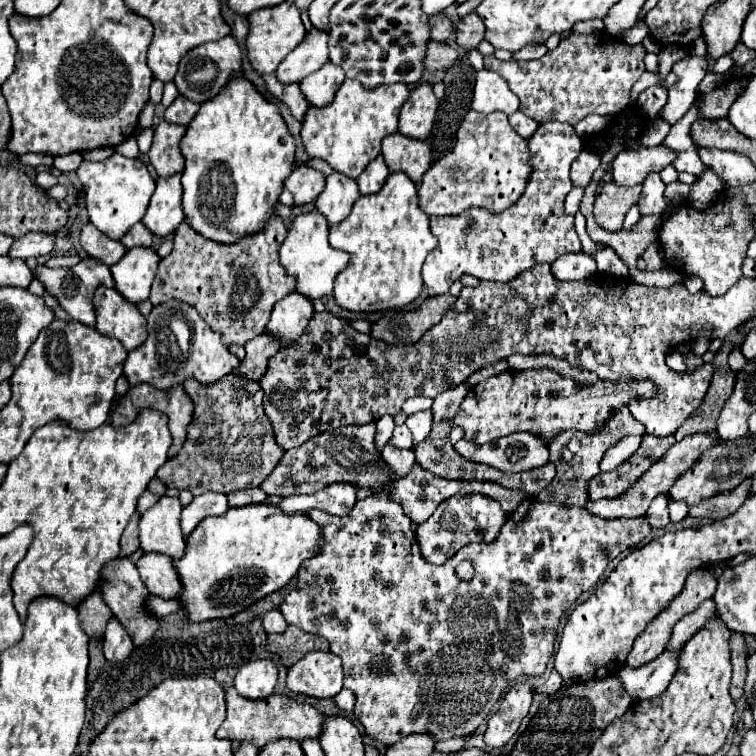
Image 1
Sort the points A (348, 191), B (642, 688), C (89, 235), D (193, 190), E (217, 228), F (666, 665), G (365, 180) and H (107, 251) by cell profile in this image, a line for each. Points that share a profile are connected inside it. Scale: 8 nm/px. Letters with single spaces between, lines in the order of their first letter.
A
B F
C H
D E
G

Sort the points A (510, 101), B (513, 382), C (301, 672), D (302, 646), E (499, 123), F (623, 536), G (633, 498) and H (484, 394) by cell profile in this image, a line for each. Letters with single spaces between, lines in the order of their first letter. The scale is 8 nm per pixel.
A
B H
C
D
E
F
G

